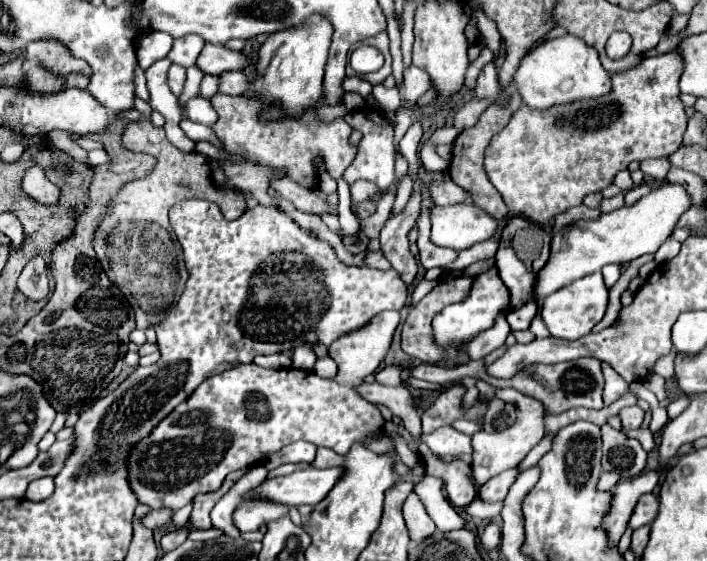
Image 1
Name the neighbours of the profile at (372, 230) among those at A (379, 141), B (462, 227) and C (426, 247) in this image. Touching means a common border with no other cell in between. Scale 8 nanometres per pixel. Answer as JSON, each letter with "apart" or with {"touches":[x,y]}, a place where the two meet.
{"A":{"touches":[385,192]},"B":"apart","C":"apart"}

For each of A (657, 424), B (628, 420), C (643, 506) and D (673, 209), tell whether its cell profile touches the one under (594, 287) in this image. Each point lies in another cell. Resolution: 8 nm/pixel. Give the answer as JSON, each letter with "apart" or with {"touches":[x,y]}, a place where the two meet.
{"A":"apart","B":"apart","C":"apart","D":{"touches":[568,283]}}

